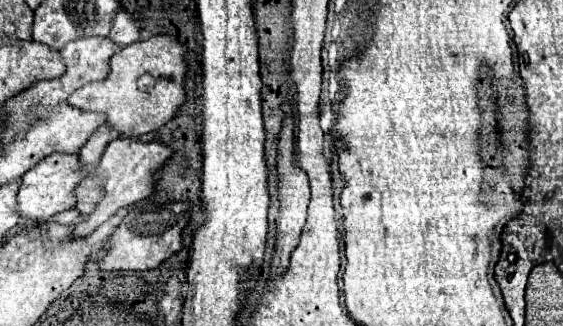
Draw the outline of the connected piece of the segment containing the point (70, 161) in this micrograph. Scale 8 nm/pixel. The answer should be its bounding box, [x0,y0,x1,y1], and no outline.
[17,155,85,221]

